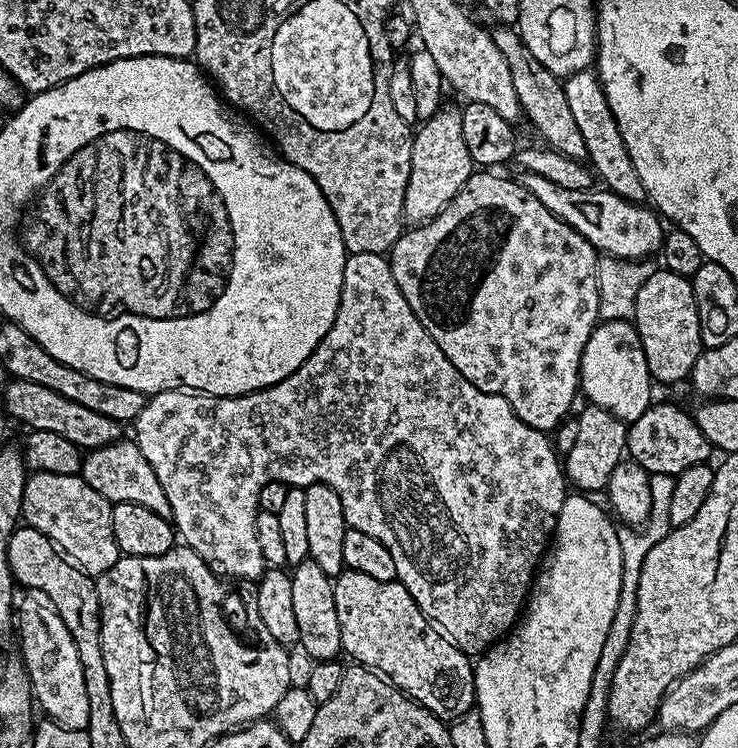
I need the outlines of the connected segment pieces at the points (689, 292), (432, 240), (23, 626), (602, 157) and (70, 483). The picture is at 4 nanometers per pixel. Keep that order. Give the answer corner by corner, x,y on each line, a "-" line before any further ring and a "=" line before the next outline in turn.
657,270
650,274
650,278
642,282
642,290
638,290
634,323
653,381
657,385
676,384
679,380
687,381
700,353
705,349
691,279
667,270
=
492,170
473,171
464,189
433,220
409,227
401,232
398,242
394,242
392,247
390,263
394,282
398,282
398,290
402,290
402,298
410,302
410,310
414,310
418,322
426,326
430,338
438,342
442,354
450,358
454,370
458,370
462,378
478,386
478,390
506,398
514,414
518,414
518,418
526,422
526,426
537,428
538,431
548,434
569,419
573,411
572,403
580,392
582,354
586,350
586,342
590,334
596,329
600,320
598,282
596,281
598,253
590,241
582,238
582,234
578,234
568,224
562,223
557,216
550,214
550,210
546,210
546,206
542,206
542,202
538,202
538,198
534,198
530,190
526,190
515,179
503,180
502,177
495,176
496,174
=
27,589
18,600
18,632
20,628
19,655
28,669
35,703
45,712
51,723
66,730
87,729
90,722
90,694
84,677
84,667
78,654
78,646
66,630
66,622
58,614
54,602
42,590
=
592,70
570,74
563,81
563,86
566,90
566,102
570,105
574,123
578,126
578,130
582,130
582,142
586,142
587,163
598,177
599,183
601,180
604,183
601,185
607,191
618,194
618,198
643,201
646,193
642,186
642,178
638,178
638,170
634,170
634,162
630,162
626,142
622,140
622,134
618,130
618,122
606,102
599,76
=
32,472
24,487
22,520
52,541
81,572
93,578
110,570
122,555
114,538
112,505
98,490
90,490
80,475

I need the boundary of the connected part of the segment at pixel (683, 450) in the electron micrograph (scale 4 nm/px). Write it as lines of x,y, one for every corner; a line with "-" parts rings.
654,402
642,414
642,418
628,424
628,446
626,449
630,460
653,476
666,474
676,477
682,470
690,470
695,464
707,464
714,452
712,443
702,434
695,419
688,416
676,404

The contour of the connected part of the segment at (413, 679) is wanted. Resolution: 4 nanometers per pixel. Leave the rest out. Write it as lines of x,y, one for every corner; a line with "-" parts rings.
345,570
334,580
334,607
338,610
338,626
342,626
342,652
352,659
349,661
379,672
389,684
421,704
427,712
433,712
439,720
453,722
477,707
476,674
470,656
424,616
398,579
378,582
370,574

